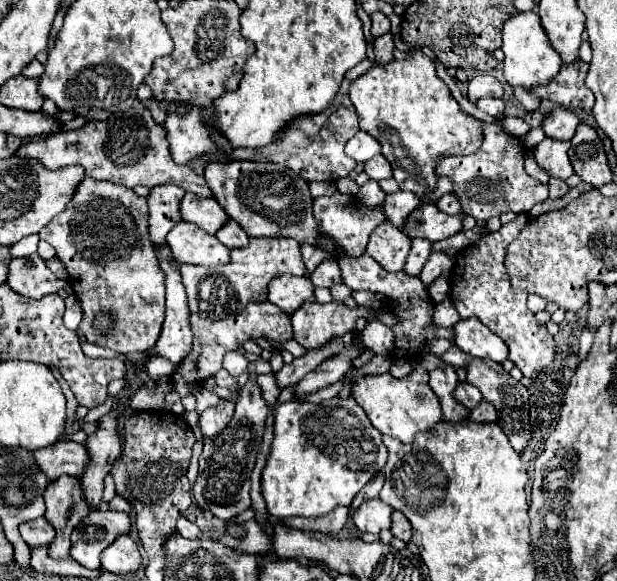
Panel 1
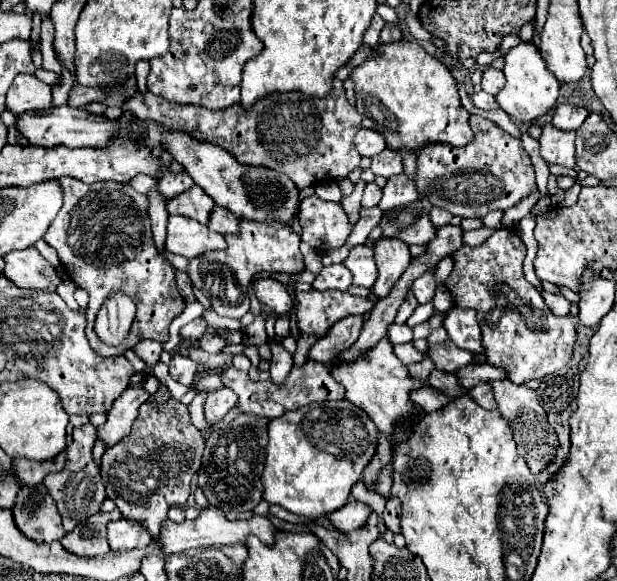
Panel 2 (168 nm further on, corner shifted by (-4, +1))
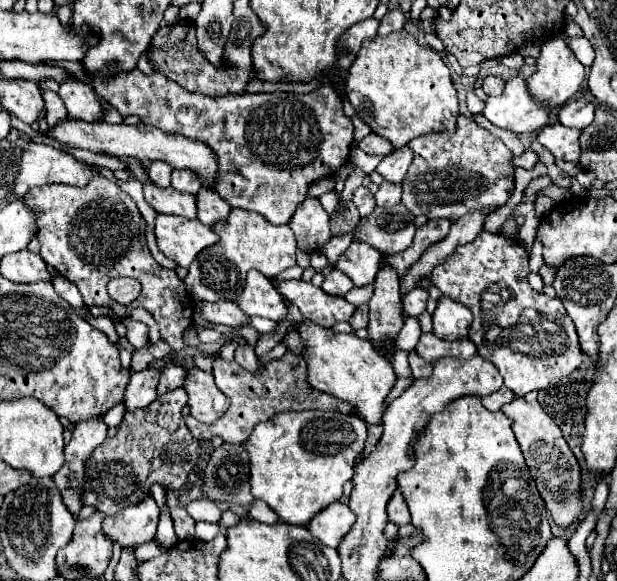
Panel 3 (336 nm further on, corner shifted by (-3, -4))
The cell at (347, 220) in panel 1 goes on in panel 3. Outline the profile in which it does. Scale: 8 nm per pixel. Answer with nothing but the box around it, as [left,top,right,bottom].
[288,197,332,251]

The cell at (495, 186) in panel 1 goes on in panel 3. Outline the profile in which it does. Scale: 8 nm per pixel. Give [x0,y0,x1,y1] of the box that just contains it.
[402,115,514,219]

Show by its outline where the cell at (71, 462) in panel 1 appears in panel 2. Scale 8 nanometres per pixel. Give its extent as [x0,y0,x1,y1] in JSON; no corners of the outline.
[13,452,65,484]

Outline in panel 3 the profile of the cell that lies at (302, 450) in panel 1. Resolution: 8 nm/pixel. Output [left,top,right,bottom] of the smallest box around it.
[246,411,368,525]

